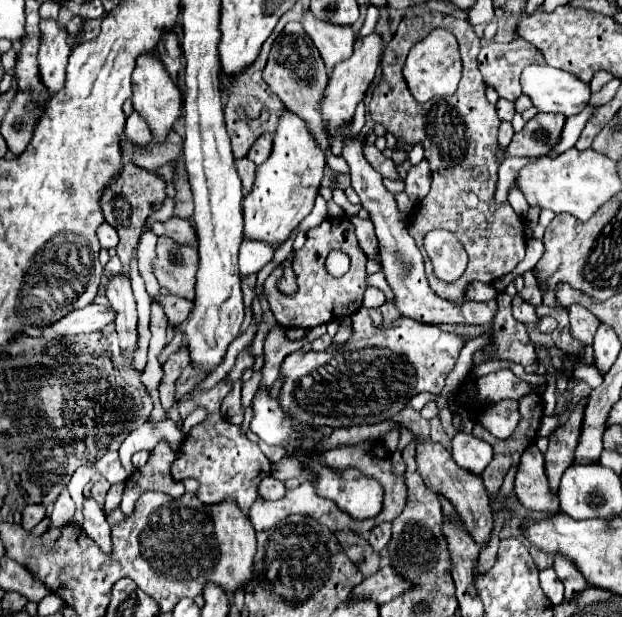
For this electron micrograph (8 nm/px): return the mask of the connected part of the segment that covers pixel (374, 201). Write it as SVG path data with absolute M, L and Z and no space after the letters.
M359 138L347 140L343 148L343 158L349 164L351 172L351 188L359 194L363 208L367 208L371 222L375 224L375 232L379 238L379 250L381 250L381 268L389 282L389 286L395 292L395 306L399 312L407 318L413 318L417 322L427 324L487 324L493 320L497 312L497 302L465 302L465 304L453 304L443 298L439 298L427 284L425 270L423 270L423 258L419 248L415 246L415 240L407 232L407 218L397 210L393 194L383 186L383 178L377 170L371 168L371 164L363 156L363 144Z

